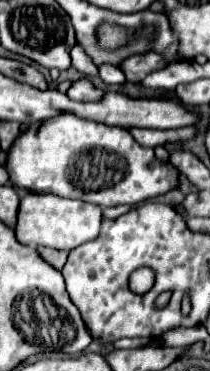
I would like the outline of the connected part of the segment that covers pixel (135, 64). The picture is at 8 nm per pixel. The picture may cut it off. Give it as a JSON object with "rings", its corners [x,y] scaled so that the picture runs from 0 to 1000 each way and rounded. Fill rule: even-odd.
{"rings":[[[748,140],[729,146],[643,146],[643,151],[614,151],[595,162],[595,173],[576,173],[576,189],[605,210],[605,221],[671,221],[710,194],[738,194],[748,183],[786,183],[805,167],[805,151],[767,151]]]}

